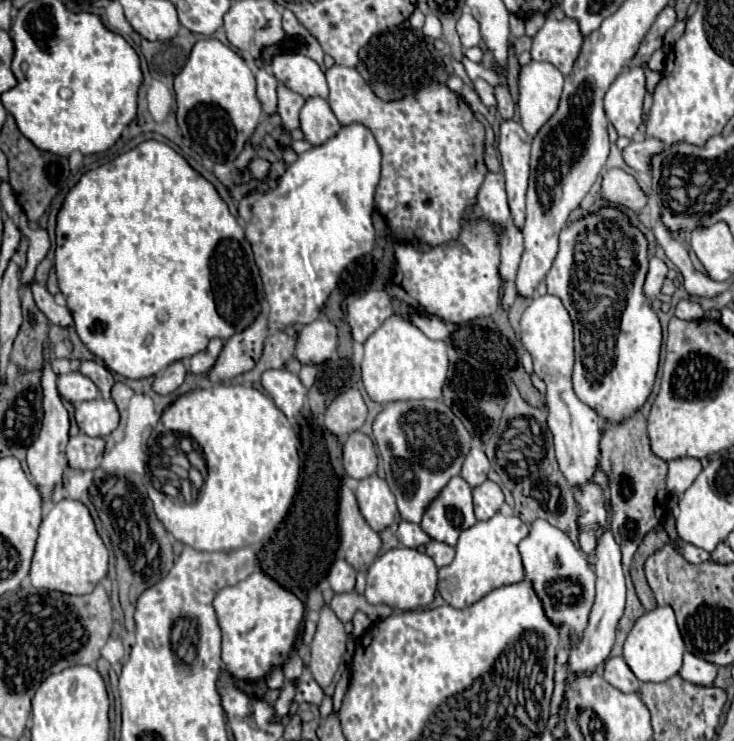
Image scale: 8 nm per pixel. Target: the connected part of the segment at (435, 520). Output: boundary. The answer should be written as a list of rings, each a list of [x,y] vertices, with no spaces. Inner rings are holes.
[[[454,476],[428,504],[422,516],[422,530],[440,542],[456,546],[462,530],[476,524],[472,510],[472,488],[462,476]]]

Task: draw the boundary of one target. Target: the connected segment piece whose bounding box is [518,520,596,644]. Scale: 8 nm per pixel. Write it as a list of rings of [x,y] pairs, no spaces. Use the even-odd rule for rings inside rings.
[[[534,520],[530,524],[530,532],[518,544],[518,550],[522,550],[520,554],[526,576],[534,584],[534,590],[544,604],[546,616],[558,626],[568,626],[572,642],[576,644],[588,624],[588,614],[594,604],[594,570],[588,566],[584,554],[572,544],[572,540],[546,520]]]

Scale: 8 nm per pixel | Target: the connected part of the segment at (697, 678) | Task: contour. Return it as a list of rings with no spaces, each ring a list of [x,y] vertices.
[[[686,652],[680,676],[688,682],[694,682],[694,684],[700,684],[700,686],[710,686],[716,678],[716,670],[718,668],[712,662],[700,660],[698,656],[692,656],[690,652]]]

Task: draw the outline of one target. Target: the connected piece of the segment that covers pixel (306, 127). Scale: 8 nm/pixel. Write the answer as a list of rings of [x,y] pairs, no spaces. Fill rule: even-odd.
[[[308,98],[304,108],[300,110],[300,130],[304,132],[304,140],[312,146],[324,144],[340,130],[340,122],[332,114],[328,102],[324,98]]]

